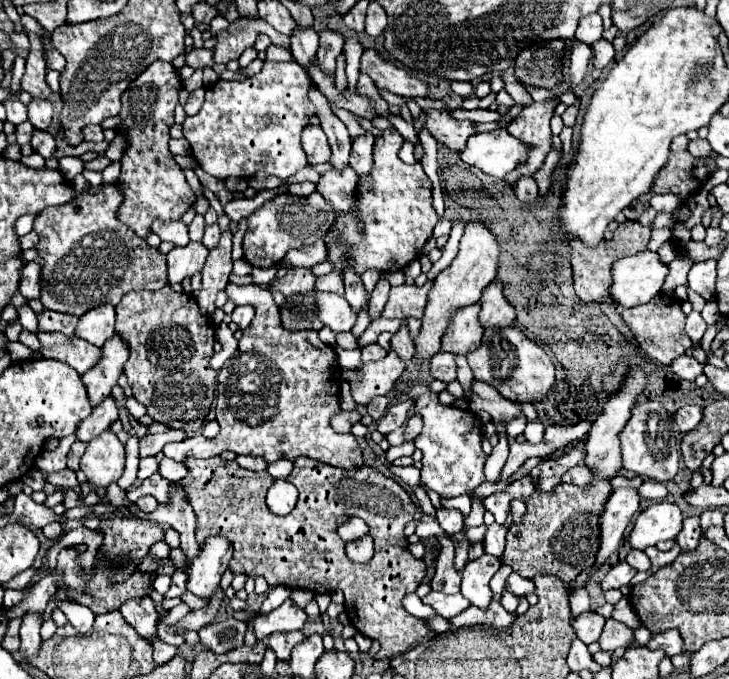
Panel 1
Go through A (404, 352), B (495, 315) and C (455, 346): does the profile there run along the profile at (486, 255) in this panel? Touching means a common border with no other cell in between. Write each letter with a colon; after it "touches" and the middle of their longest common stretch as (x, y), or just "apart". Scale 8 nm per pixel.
A: touches (415, 348)
B: touches (483, 290)
C: touches (451, 320)

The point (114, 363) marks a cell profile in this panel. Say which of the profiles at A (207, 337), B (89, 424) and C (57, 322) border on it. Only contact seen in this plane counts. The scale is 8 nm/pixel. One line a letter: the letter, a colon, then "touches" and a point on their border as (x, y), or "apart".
A: touches (127, 349)
B: touches (102, 401)
C: apart

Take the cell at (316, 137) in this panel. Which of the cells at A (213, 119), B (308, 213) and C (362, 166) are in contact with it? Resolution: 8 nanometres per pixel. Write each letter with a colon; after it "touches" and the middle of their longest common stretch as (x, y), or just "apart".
A: touches (302, 145)
B: apart
C: apart

